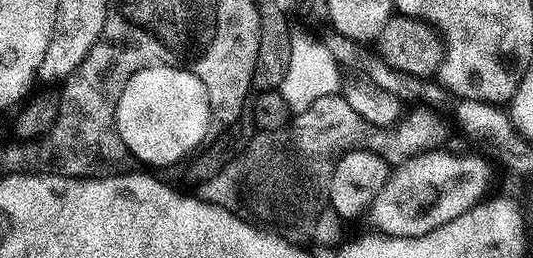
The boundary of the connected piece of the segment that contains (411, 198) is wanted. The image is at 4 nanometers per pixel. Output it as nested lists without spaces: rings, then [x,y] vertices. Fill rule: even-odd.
[[[432,151],[406,156],[401,165],[392,170],[389,182],[375,199],[373,208],[369,210],[368,220],[373,220],[374,230],[387,237],[418,237],[427,235],[427,231],[435,231],[435,227],[443,227],[443,223],[451,223],[459,215],[480,205],[489,189],[489,165],[481,157],[472,157],[469,153],[443,153]]]

